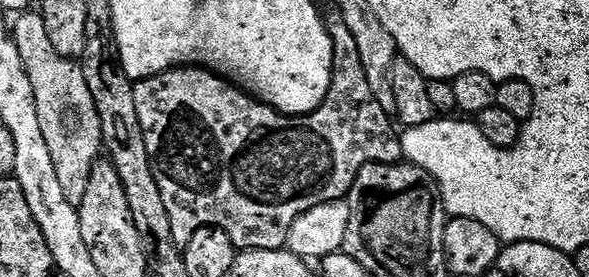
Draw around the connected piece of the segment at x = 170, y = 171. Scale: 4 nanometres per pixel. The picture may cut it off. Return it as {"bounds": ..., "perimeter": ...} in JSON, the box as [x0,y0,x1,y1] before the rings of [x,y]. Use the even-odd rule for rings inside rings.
{"bounds":[134,16,402,251],"perimeter":[[[333,16],[333,19],[330,17],[327,25],[333,41],[333,83],[321,107],[312,110],[310,114],[300,116],[281,114],[266,106],[264,102],[258,102],[253,95],[245,93],[233,83],[225,81],[220,74],[214,74],[211,70],[194,65],[164,70],[162,74],[140,79],[136,83],[134,88],[136,111],[139,112],[143,136],[146,137],[147,152],[150,153],[150,160],[153,162],[155,183],[159,186],[159,192],[163,192],[163,204],[167,208],[167,216],[171,216],[171,232],[175,235],[175,244],[184,248],[191,240],[191,236],[199,232],[199,228],[214,226],[227,232],[227,236],[231,236],[231,244],[235,244],[238,251],[280,250],[285,246],[287,236],[291,232],[291,224],[295,224],[295,220],[299,220],[303,212],[311,212],[311,208],[319,204],[342,201],[368,162],[397,164],[402,161],[401,140],[398,131],[393,131],[394,119],[383,108],[383,104],[375,100],[375,92],[371,92],[371,84],[367,84],[367,72],[359,60],[359,48],[355,44],[355,36],[351,36],[351,28],[347,28],[347,24],[337,16]]]}

